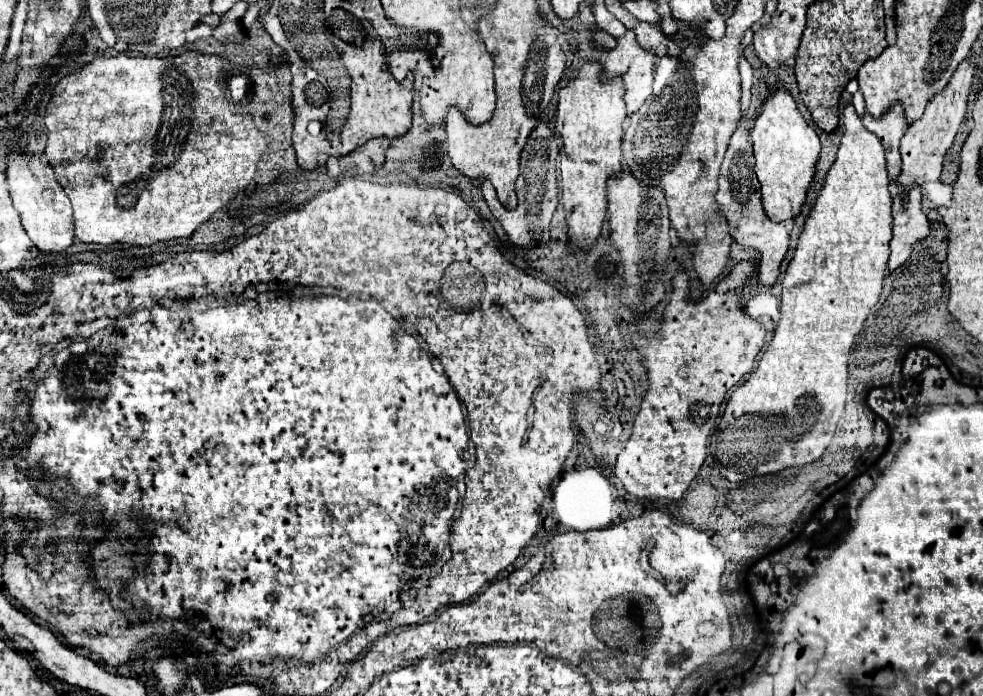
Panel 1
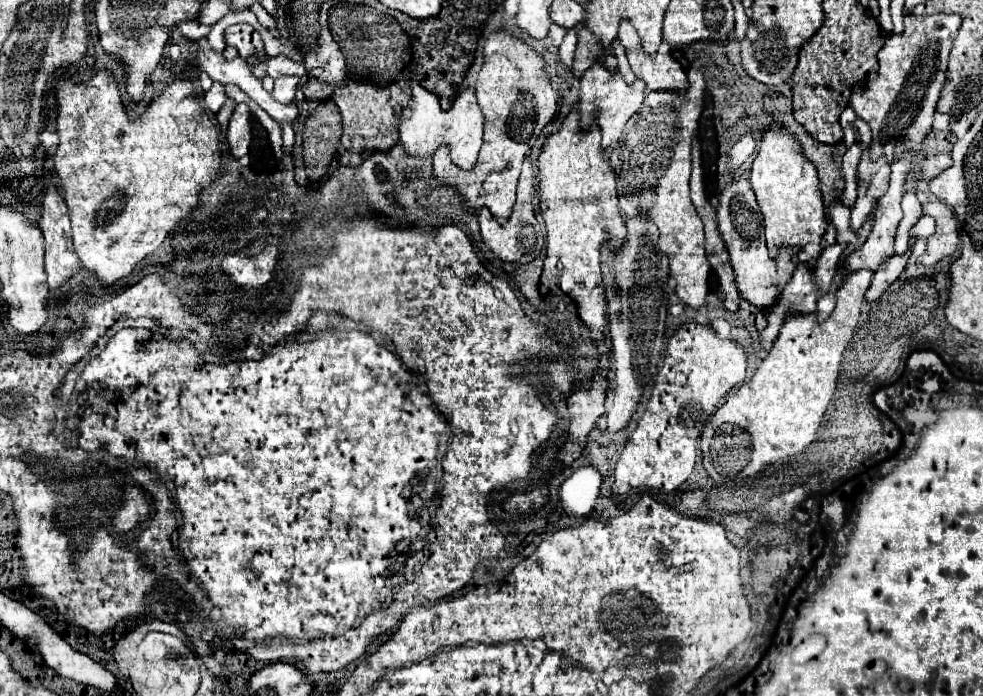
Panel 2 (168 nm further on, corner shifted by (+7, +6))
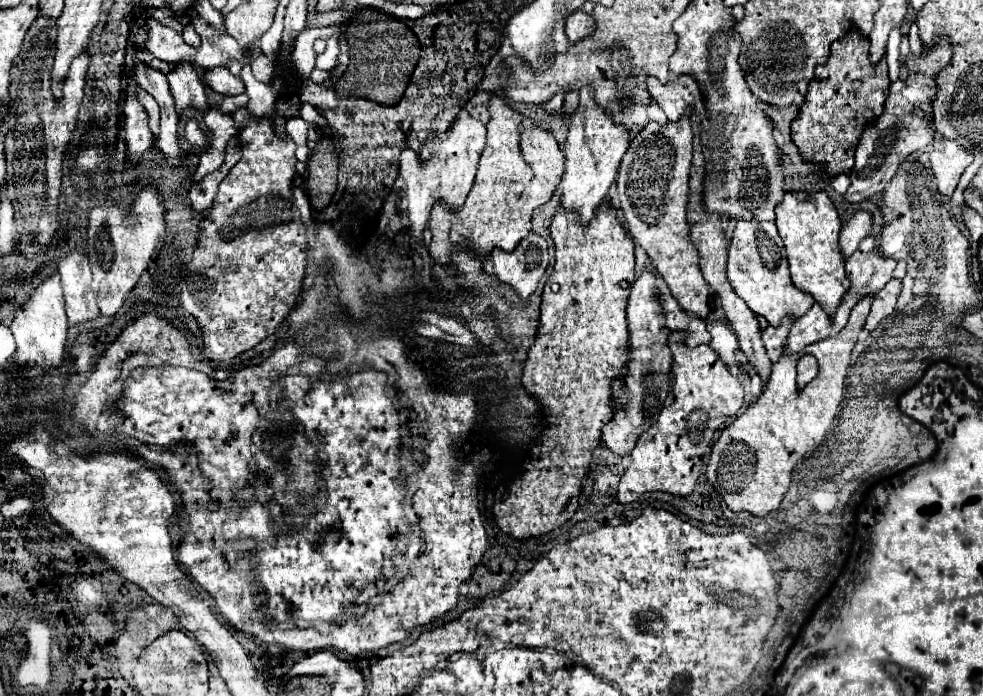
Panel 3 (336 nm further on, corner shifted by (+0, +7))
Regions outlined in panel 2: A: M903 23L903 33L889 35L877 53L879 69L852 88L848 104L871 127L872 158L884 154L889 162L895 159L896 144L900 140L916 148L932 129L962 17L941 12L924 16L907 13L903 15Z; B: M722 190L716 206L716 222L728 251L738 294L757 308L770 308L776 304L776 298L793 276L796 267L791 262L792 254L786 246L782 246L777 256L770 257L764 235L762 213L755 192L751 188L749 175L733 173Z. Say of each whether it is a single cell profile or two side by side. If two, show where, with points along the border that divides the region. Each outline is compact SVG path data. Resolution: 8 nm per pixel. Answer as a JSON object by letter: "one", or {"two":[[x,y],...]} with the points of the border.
{"A":"one","B":"one"}

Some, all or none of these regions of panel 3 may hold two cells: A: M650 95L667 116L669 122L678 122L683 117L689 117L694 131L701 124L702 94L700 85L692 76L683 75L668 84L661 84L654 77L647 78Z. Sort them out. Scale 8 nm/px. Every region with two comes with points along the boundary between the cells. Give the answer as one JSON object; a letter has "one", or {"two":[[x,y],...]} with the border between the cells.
{"A":"one"}

